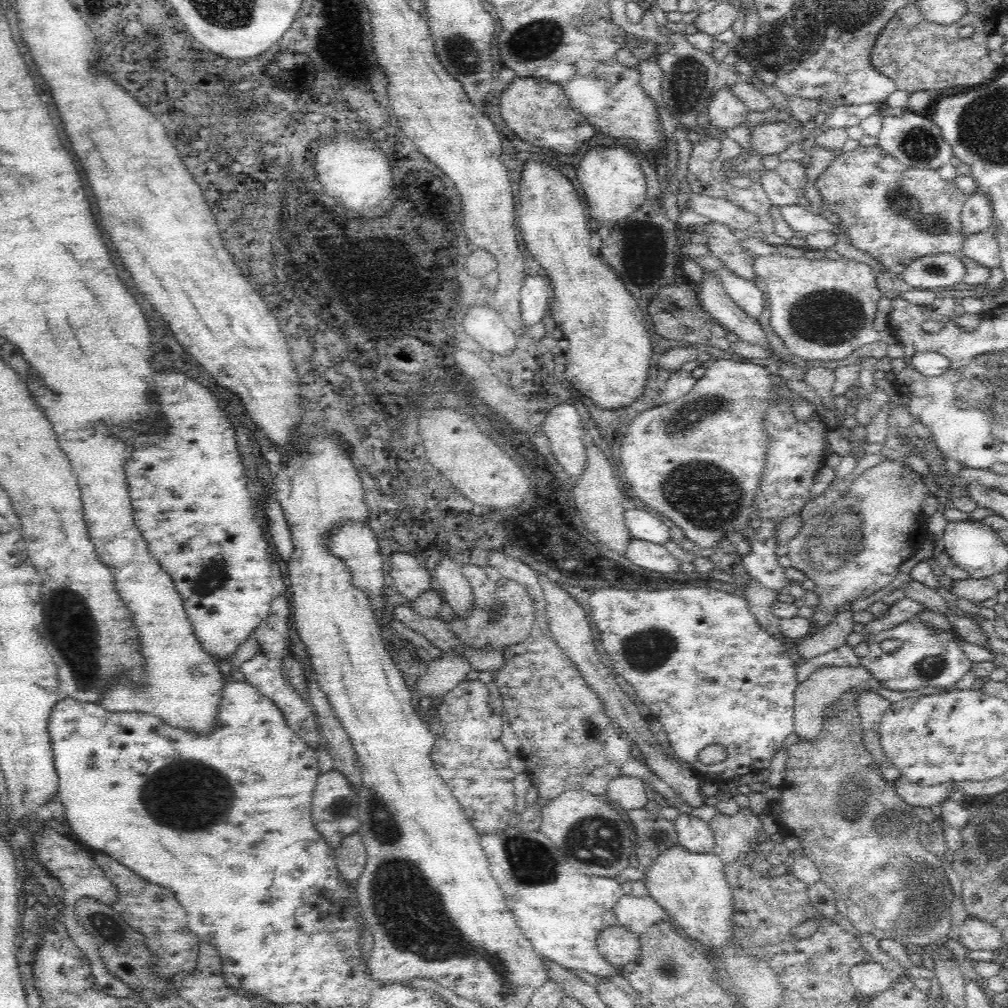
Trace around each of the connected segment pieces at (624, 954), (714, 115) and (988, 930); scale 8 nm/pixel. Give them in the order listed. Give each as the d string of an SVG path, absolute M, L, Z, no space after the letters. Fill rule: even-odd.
M619 925L604 928L597 938L600 956L618 969L635 961L639 948L639 938Z
M729 88L715 93L706 108L709 126L723 131L744 124L748 112L746 105L732 96Z
M967 917L964 921L959 942L966 948L967 954L978 950L994 952L1000 950L1007 943L995 926L989 926L984 921L974 917Z

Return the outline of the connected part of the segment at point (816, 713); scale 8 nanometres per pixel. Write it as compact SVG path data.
M824 666L814 670L805 682L799 684L798 688L796 688L796 694L794 694L796 702L796 706L794 707L794 726L795 733L799 738L801 740L814 740L814 736L816 736L820 728L822 728L826 710L832 708L832 706L852 688L866 685L870 677L868 669L862 666L858 666L858 668Z

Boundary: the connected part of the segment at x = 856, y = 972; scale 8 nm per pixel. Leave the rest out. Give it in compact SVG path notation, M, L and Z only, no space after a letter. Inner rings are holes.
M871 961L860 963L850 971L856 997L863 1003L891 987L889 973L880 963Z

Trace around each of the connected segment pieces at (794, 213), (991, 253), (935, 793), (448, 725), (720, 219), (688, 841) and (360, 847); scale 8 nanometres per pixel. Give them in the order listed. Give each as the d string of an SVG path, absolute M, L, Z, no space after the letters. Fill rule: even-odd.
M802 206L780 207L780 213L782 213L782 217L784 217L784 220L794 232L804 232L807 235L818 232L835 232L835 228L830 222L824 220L817 212L813 212Z
M992 228L967 236L960 252L962 256L989 269L997 268L1001 263L1000 245Z
M903 775L893 781L896 795L910 806L930 808L940 804L950 792L954 791L952 783L934 784L934 786L917 785L905 779Z
M479 679L464 680L452 692L445 694L436 707L438 726L444 730L442 736L436 736L431 750L434 768L448 785L452 794L458 799L468 822L476 829L479 835L497 835L503 833L514 822L514 772L510 770L510 752L502 746L502 728L504 721L501 714L494 712L496 708L490 705L490 690L487 684Z
M692 195L687 207L688 211L710 218L716 223L728 225L730 229L738 228L738 207L729 200L708 195Z
M680 813L673 820L679 844L690 852L710 853L715 845L715 836L709 822L692 815Z
M358 831L343 838L335 849L335 865L341 878L356 880L364 870L366 855L364 838Z

